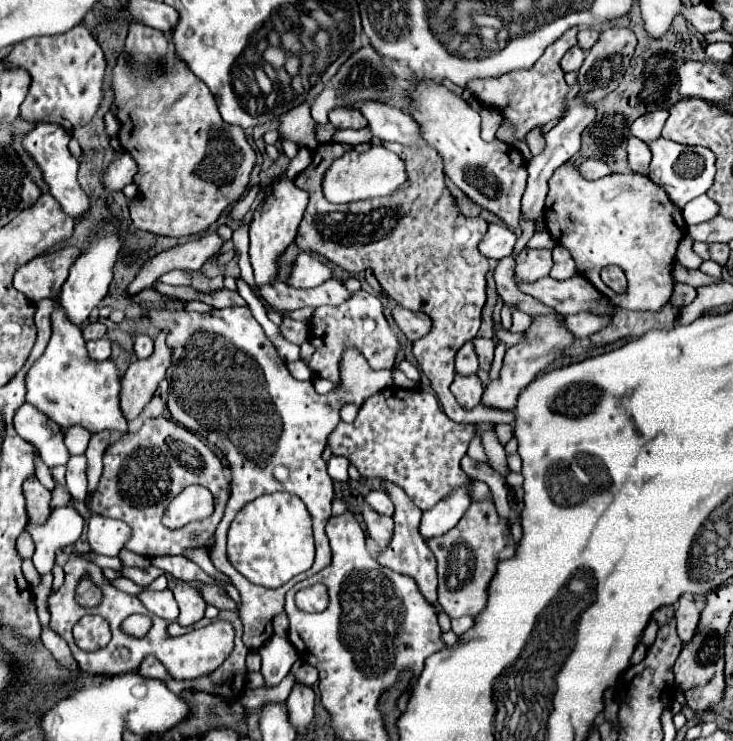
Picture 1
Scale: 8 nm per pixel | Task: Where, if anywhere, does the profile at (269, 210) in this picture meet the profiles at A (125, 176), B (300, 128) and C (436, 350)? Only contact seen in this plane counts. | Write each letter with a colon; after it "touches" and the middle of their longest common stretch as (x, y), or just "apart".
A: apart
B: apart
C: touches (304, 209)

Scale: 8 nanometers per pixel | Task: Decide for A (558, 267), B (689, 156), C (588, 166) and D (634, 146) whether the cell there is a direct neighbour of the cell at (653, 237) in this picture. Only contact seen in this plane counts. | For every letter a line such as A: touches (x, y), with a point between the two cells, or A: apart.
A: touches (569, 255)
B: touches (666, 192)
C: touches (592, 179)
D: touches (639, 173)

